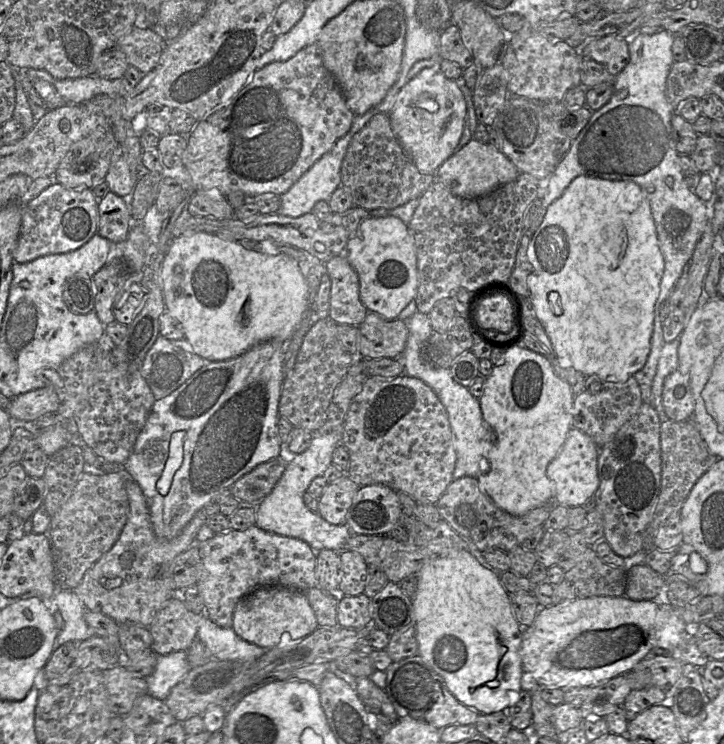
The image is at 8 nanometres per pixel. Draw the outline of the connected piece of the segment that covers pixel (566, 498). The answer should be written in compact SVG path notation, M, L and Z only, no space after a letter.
M572 427L557 456L549 463L546 473L554 484L554 502L568 508L583 506L600 485L598 475L599 447L590 436Z

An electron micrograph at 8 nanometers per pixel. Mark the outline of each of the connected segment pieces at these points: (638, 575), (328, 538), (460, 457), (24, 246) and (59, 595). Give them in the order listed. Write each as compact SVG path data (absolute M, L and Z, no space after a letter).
M635 565L627 571L625 596L633 601L652 600L666 585L665 578L646 565Z
M342 434L316 435L310 446L302 453L290 456L285 472L273 491L256 508L256 526L271 533L297 538L305 541L318 552L331 549L341 552L352 532L346 523L333 525L323 519L319 513L311 511L304 503L303 497L312 480L323 476L326 469L333 464L333 451L342 442Z
M416 311L411 317L403 321L408 328L408 339L403 353L397 358L404 369L402 375L418 378L430 386L447 412L457 457L453 479L456 480L463 476L471 476L477 479L490 470L487 454L492 446L494 448L497 435L485 423L479 399L475 398L467 387L454 380L451 370L449 368L434 368L423 360L422 347L433 331L429 316Z
M55 183L22 206L14 262L27 263L49 254L74 251L98 232L99 200L90 188L70 189Z
M56 590L50 598L41 599L54 601L63 617L63 628L56 637L53 651L68 641L83 641L94 635L85 621L86 608L74 590Z

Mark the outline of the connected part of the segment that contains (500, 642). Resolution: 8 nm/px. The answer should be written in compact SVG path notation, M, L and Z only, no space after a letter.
M460 550L455 555L449 555L445 557L438 556L430 559L418 571L417 578L417 592L412 600L412 603L413 624L416 629L416 637L419 646L418 655L420 655L424 661L444 679L451 694L466 707L480 714L506 712L506 710L513 705L513 700L519 696L524 687L523 664L520 655L520 648L522 642L522 632L527 627L520 625L516 620L511 608L509 594L500 581L499 573L480 564L469 551Z

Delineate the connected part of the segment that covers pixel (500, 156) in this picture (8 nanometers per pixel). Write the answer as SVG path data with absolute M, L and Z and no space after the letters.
M475 138L444 161L435 173L436 179L448 191L463 198L486 196L500 186L514 181L519 174L517 167L501 151Z

